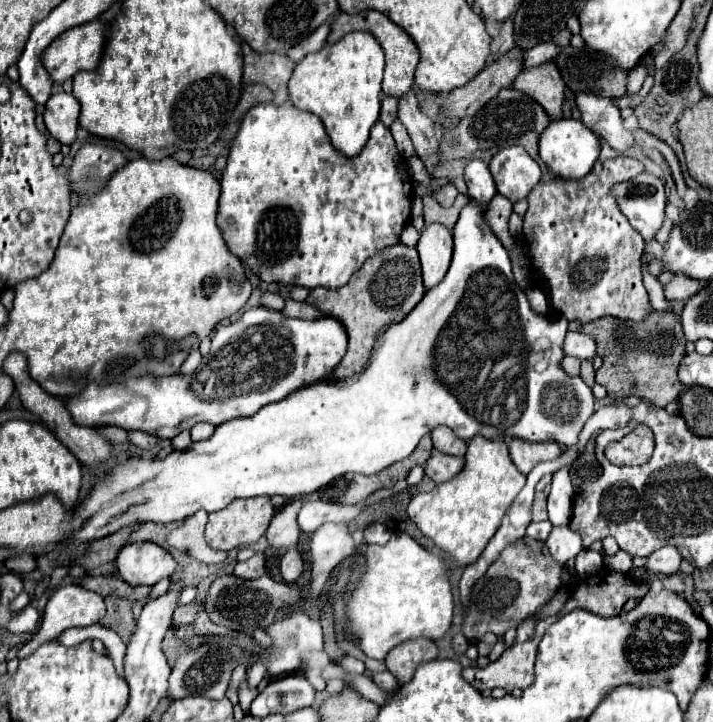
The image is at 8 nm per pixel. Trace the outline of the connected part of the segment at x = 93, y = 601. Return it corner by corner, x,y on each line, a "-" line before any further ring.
70,583
70,585
64,585
64,587
58,587
52,597
48,599
46,603
46,609
44,609
44,619
42,619
42,625
40,625
40,631
30,639
30,643
24,643
16,657
18,659
24,659
28,657
32,651
36,651
42,643
46,641
52,641
54,637
58,637
62,631
70,629
70,627
88,627
88,625
94,625
98,623
102,617
106,615
106,605
104,605
104,599
94,593
94,591
88,591
76,583

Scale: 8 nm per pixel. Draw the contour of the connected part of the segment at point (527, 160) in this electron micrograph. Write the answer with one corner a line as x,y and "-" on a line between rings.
518,145
498,151
488,167
498,193
510,203
526,199
530,189
542,179
540,165
526,153
526,149

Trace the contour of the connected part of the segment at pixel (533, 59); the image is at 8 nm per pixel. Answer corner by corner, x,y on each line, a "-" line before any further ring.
546,41
546,43
538,43
534,45
530,51
526,51
526,69
530,67
536,67
540,63
546,63
546,61
554,61
554,57
558,57
560,53
560,45
554,43
554,41

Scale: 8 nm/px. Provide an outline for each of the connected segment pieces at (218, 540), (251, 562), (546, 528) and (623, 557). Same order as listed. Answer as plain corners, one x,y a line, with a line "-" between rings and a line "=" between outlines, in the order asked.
252,497
244,501
232,501
228,507
210,513
204,537
212,549
232,551
240,545
256,543
266,533
272,517
274,517
274,507
270,503
270,497
=
256,553
252,559
242,561
242,563
236,563
234,575
236,577
242,577
242,579
256,579
256,577
260,577
260,575
266,573
264,561
266,561
264,553
=
544,521
544,523
530,523
528,525
528,531
526,535
530,535
532,539
540,539
540,541
546,541
546,537
550,535
550,529
552,529
552,523
550,521
=
618,551
612,557
604,559
604,565
610,567
612,571
620,571
620,573
628,573
632,569
632,557
626,551

